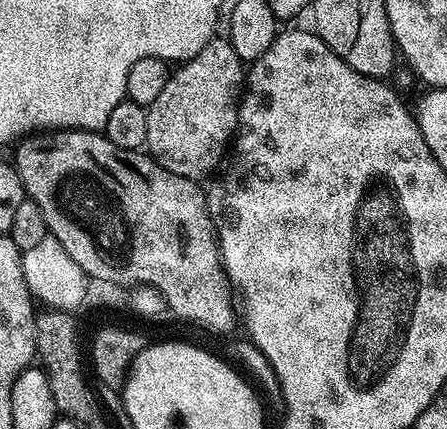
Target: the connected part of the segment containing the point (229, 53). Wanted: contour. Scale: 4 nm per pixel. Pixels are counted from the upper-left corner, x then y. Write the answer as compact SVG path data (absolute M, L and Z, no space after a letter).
M220 37L209 39L207 45L205 45L203 49L201 49L199 53L195 55L195 57L186 60L178 67L180 67L178 70L176 68L170 74L170 77L166 85L164 85L162 92L160 92L155 101L152 102L152 105L149 108L146 108L148 115L147 143L145 147L148 154L150 154L159 165L162 165L163 168L167 169L167 171L171 171L171 173L175 173L179 176L185 176L186 178L197 181L200 180L199 177L205 176L218 165L224 153L226 156L230 139L234 136L237 128L237 112L240 108L240 97L243 93L245 67L243 61L238 57L238 54L235 53L234 47L229 43L228 38L225 37L221 37L221 39Z

